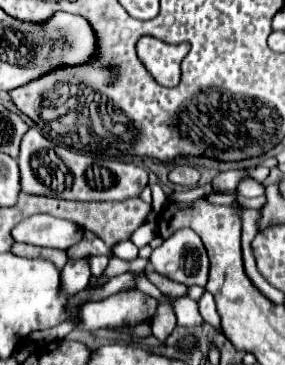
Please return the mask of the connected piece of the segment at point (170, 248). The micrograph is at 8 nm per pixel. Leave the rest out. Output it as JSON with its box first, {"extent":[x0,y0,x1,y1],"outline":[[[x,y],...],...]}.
{"extent":[150,229,208,287],"outline":[[[180,229],[170,235],[150,255],[154,271],[184,283],[204,287],[208,281],[208,255],[202,239],[192,229]]]}

